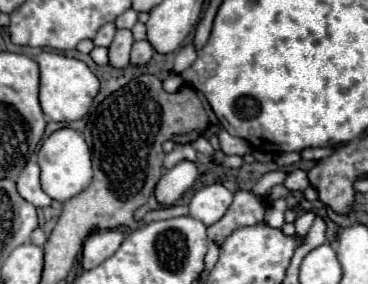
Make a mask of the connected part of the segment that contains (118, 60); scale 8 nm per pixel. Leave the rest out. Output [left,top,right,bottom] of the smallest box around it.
[110,29,134,69]

